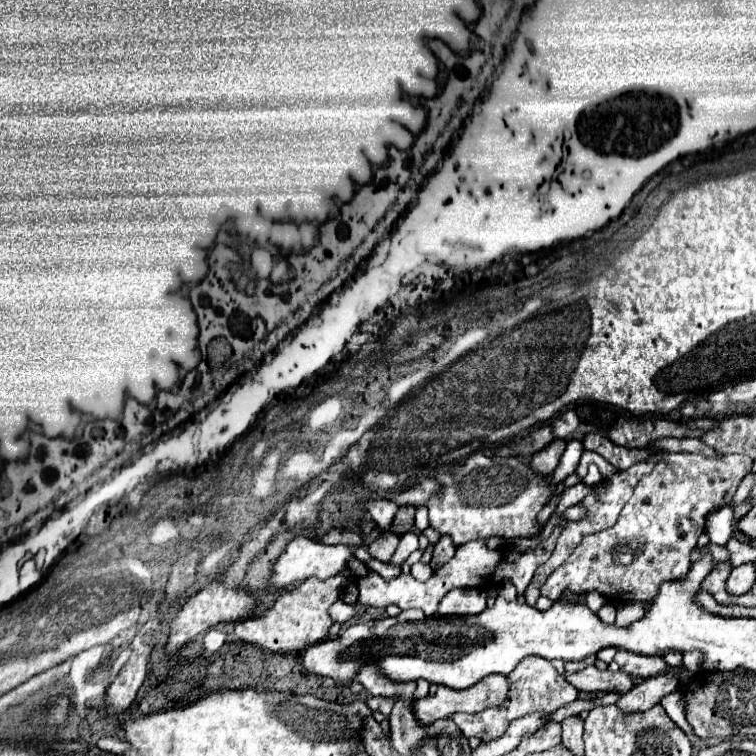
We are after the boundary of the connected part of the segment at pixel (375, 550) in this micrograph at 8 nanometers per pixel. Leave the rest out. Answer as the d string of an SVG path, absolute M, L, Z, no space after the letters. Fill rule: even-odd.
M385 531L385 533L381 533L379 539L375 539L375 541L369 545L369 553L371 553L375 559L387 563L387 561L391 559L391 555L395 553L397 543L399 543L399 537L397 537L393 531Z

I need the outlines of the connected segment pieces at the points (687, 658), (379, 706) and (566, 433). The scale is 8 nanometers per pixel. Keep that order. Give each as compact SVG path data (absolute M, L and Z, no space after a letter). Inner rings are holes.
M689 651L683 655L683 665L685 669L699 673L701 671L701 651Z
M369 697L369 699L367 699L367 705L369 705L369 709L381 711L385 717L389 717L395 701L397 701L397 699L393 699L393 697Z
M565 411L565 413L557 415L557 417L553 419L553 423L551 423L553 435L559 437L559 439L571 437L573 431L577 429L577 425L579 425L579 417L577 417L575 411Z

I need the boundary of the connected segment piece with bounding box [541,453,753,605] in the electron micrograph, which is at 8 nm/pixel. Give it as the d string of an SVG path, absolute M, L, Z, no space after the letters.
M665 455L665 459L637 483L617 523L607 531L585 537L571 557L549 575L541 587L541 595L557 601L565 589L573 593L599 591L613 605L653 599L661 583L679 579L689 571L689 555L697 547L707 515L733 501L741 479L751 473L751 467L753 461L747 455Z

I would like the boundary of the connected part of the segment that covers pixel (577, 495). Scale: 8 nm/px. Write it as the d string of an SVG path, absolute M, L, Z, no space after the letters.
M582 482L569 488L565 488L562 492L560 503L556 507L556 513L562 513L565 509L576 505L583 497L586 497L596 486L588 487Z

